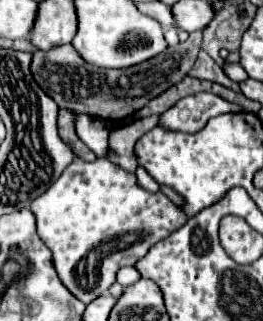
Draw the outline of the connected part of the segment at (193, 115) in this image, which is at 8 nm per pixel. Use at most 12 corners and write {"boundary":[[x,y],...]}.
{"boundary":[[213,93],[181,99],[161,115],[173,131],[199,131],[211,117],[241,113]]}

